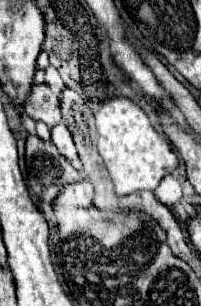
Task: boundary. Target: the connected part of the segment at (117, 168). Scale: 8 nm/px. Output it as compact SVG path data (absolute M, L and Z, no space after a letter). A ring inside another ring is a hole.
M108 99L94 117L98 129L98 153L110 171L118 195L130 195L142 189L154 191L162 177L170 175L178 167L178 157L172 151L168 139L150 125L148 115L130 99Z

